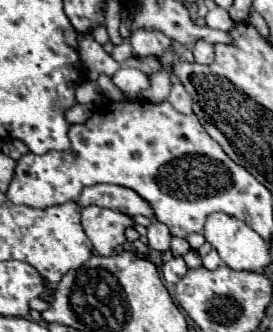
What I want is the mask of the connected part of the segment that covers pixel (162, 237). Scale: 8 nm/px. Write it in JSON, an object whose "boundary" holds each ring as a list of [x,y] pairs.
{"boundary":[[[153,221],[149,225],[147,239],[149,239],[149,247],[153,247],[155,251],[167,251],[169,243],[171,243],[171,233],[167,231],[167,227],[163,223]]]}

